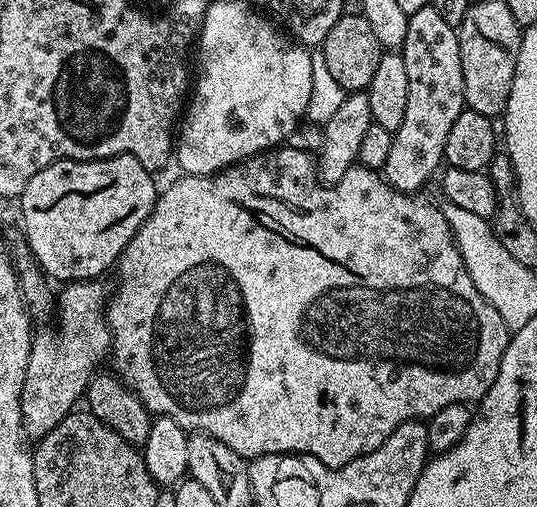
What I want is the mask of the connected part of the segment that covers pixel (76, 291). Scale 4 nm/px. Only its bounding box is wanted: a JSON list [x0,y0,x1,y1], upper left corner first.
[21,281,111,439]

